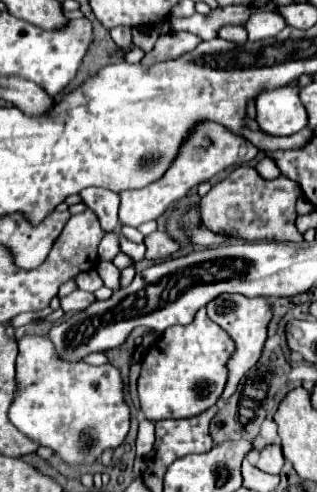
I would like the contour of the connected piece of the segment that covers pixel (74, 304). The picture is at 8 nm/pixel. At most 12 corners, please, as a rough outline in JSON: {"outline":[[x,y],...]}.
{"outline":[[76,289],[60,299],[65,313],[85,309],[95,301],[93,293]]}

